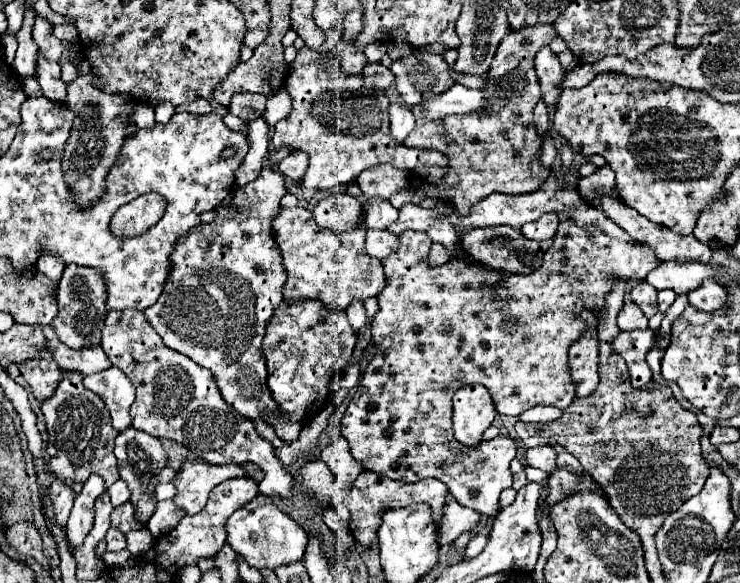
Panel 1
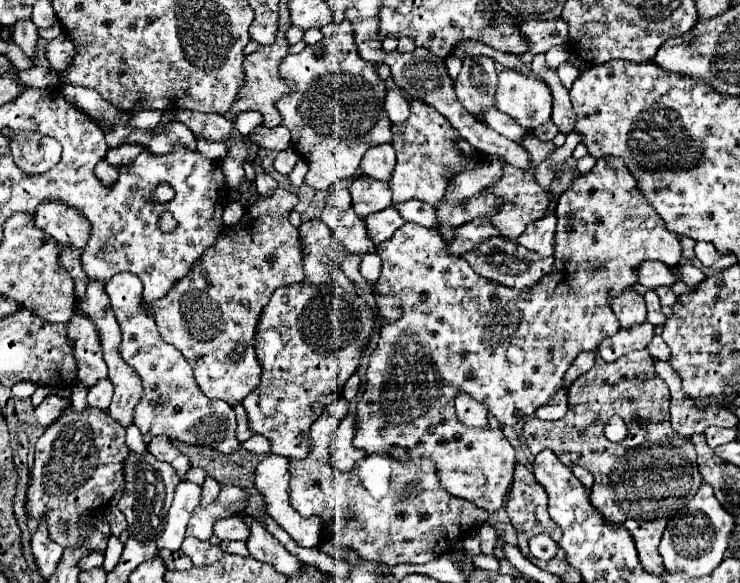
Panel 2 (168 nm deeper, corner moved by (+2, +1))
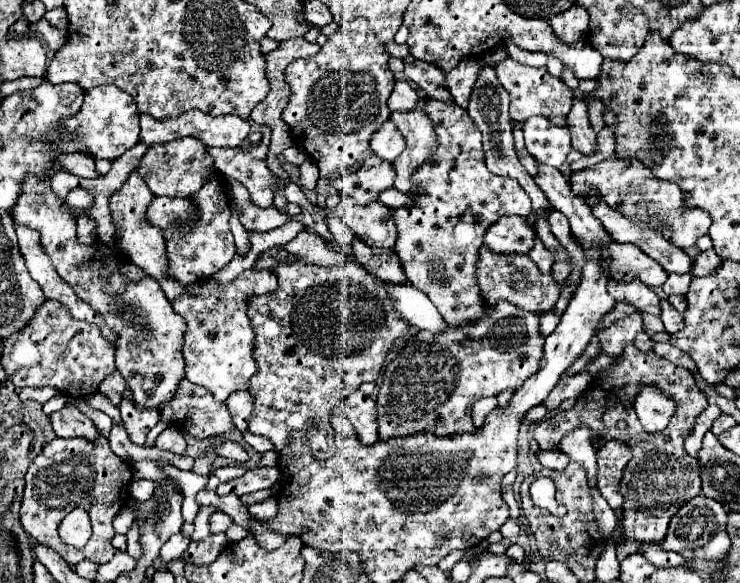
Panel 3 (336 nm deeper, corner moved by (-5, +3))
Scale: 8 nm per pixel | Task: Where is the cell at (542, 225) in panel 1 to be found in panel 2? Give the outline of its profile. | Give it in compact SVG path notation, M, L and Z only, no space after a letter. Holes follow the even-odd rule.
M547 214L545 218L531 222L525 232L517 238L519 246L525 246L527 250L533 250L541 256L553 256L553 234L557 226L555 214Z

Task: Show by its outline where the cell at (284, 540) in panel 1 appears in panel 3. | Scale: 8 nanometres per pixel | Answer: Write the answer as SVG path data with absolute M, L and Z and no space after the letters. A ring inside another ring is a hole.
M214 512L210 516L210 530L212 530L212 534L226 532L230 526L232 526L232 518L228 514L224 514L224 512Z

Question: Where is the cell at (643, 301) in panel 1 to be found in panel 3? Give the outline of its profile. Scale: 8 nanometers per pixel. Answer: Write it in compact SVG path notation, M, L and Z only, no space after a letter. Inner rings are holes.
M662 300L660 302L660 308L662 308L662 314L660 314L660 320L664 322L664 328L666 328L666 332L670 332L670 334L674 334L676 330L680 330L684 324L684 320L682 320L682 316L672 308L672 304L668 302L668 300Z

